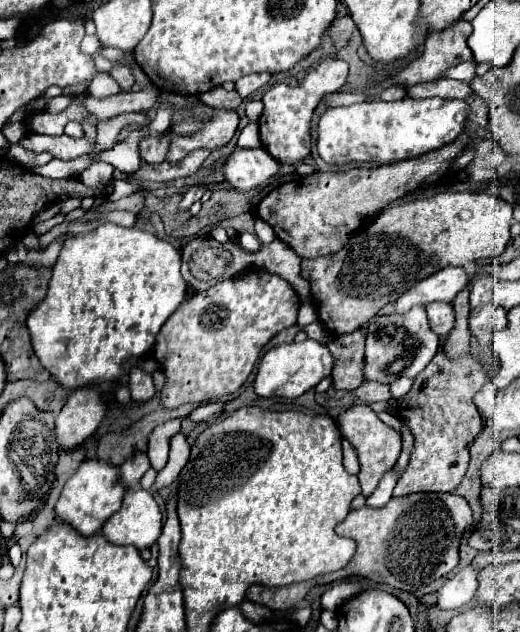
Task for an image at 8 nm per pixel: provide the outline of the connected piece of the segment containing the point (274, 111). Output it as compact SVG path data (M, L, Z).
M325 59L315 69L311 69L305 81L297 87L289 85L273 85L263 95L265 111L259 119L259 135L263 147L283 165L301 163L305 157L311 155L311 119L313 111L319 105L321 97L327 93L335 93L347 81L349 65L343 59Z

